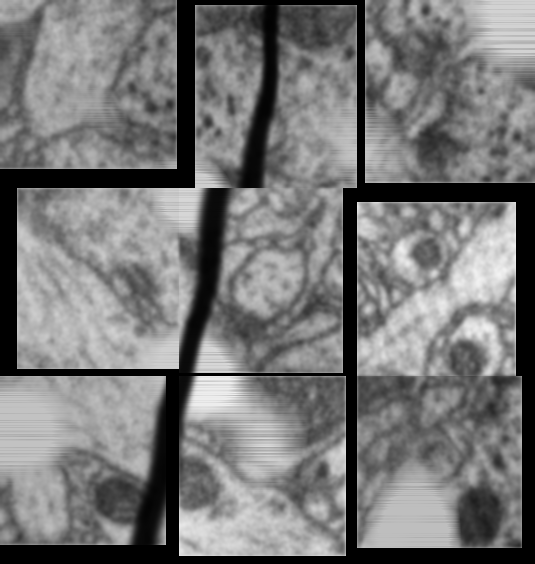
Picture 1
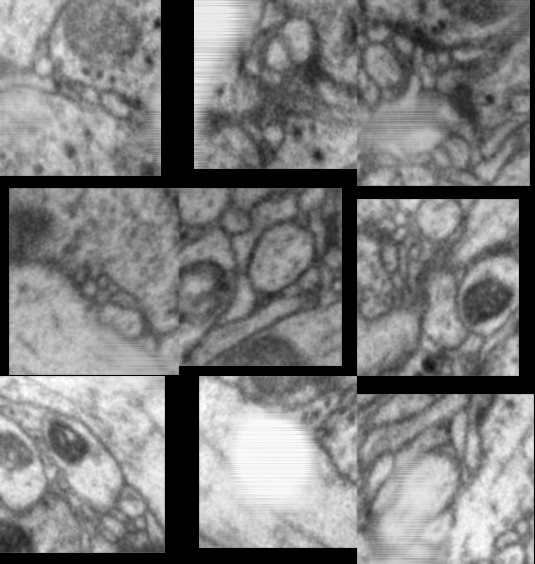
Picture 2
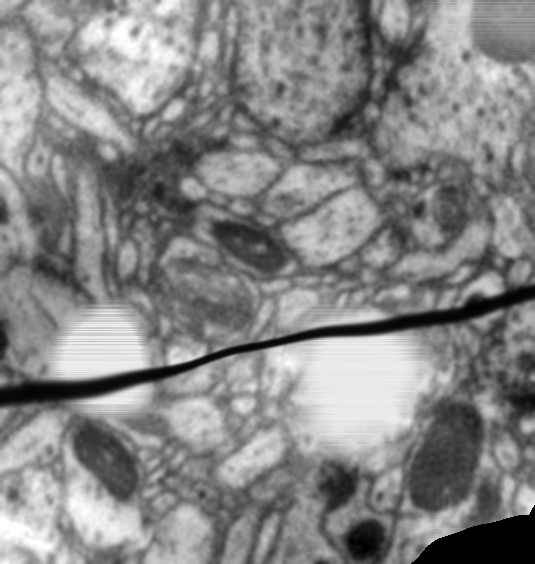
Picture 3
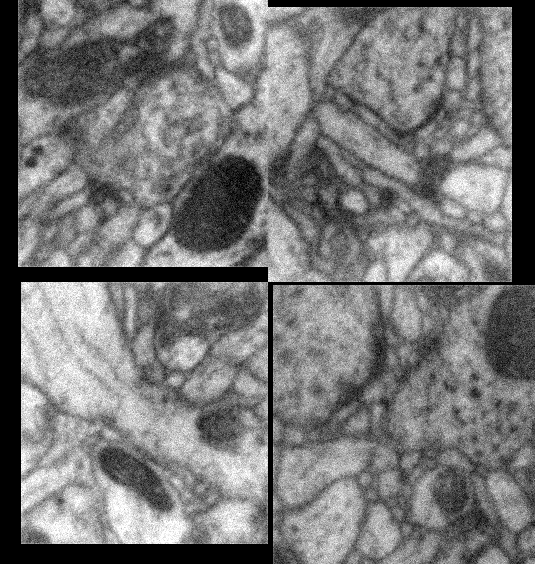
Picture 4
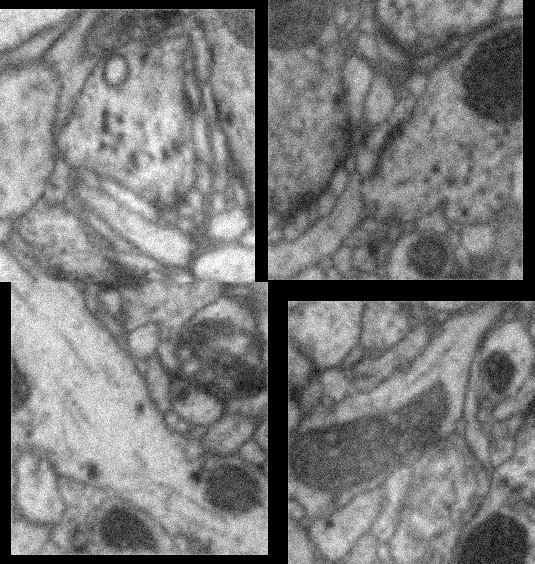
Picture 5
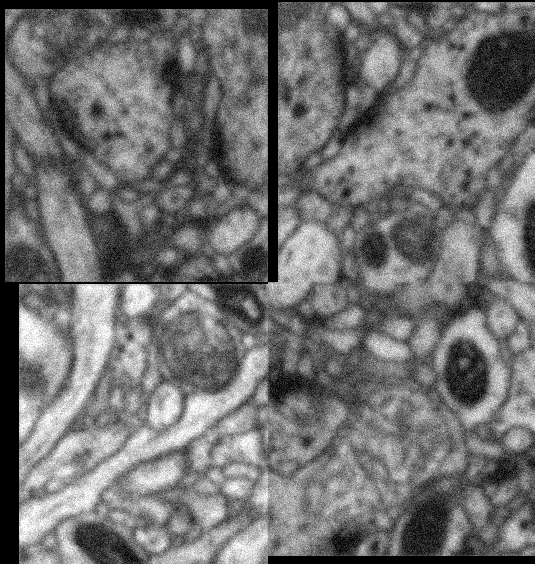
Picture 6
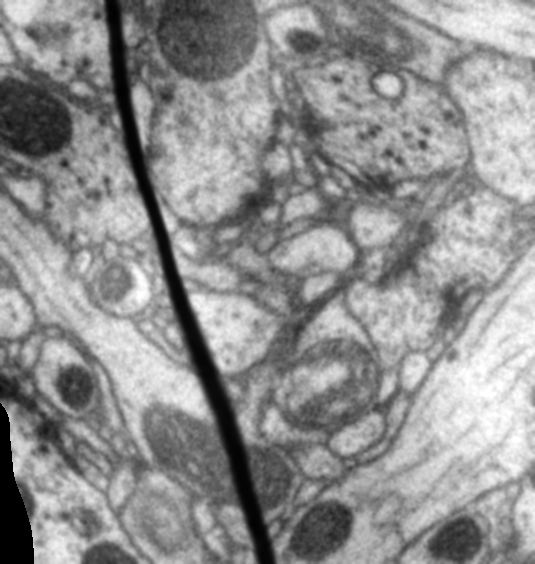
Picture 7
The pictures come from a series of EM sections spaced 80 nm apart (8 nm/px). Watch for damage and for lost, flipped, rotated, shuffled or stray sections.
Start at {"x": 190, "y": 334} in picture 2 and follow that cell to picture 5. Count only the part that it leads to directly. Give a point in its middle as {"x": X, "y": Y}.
{"x": 199, "y": 408}

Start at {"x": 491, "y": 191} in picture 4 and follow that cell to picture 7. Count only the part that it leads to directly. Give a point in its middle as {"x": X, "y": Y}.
{"x": 313, "y": 251}

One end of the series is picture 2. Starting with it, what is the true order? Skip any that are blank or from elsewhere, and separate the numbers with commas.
2, 1, 7, 5, 4, 3, 6

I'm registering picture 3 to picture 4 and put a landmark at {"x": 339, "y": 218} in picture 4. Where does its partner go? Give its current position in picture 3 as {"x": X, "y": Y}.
{"x": 84, "y": 210}

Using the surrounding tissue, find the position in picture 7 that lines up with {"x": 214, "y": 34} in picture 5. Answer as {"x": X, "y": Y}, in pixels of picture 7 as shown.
{"x": 264, "y": 66}

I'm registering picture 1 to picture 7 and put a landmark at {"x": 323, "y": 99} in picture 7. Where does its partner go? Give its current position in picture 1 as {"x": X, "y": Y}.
{"x": 252, "y": 78}

